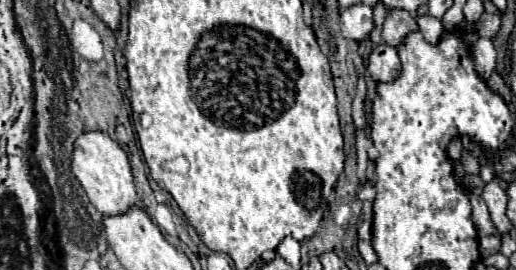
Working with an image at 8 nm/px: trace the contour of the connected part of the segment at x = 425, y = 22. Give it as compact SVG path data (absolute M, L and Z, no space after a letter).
M415 16L415 22L419 24L419 30L423 32L423 38L431 44L435 44L439 40L439 36L443 34L443 22L439 18L433 18L433 16Z

